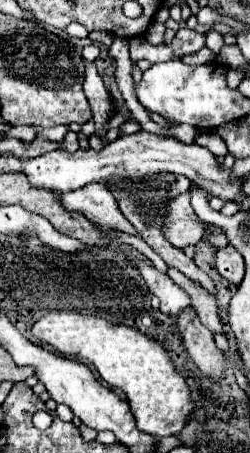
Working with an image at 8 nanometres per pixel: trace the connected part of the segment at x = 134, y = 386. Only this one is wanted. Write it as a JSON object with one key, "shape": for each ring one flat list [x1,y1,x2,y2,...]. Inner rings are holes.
{"shape":[[72,310,48,312,34,322,32,334,50,344,60,356,92,364,110,388,124,390,138,430,158,436,172,436,184,428,186,418,194,408,190,390,158,340,142,334,140,330,106,322,100,316]]}

